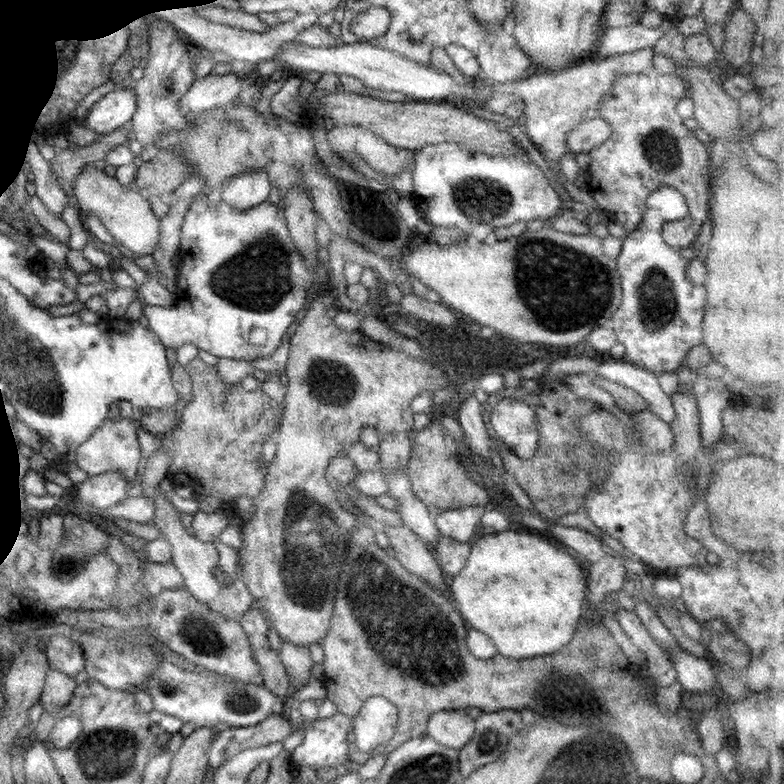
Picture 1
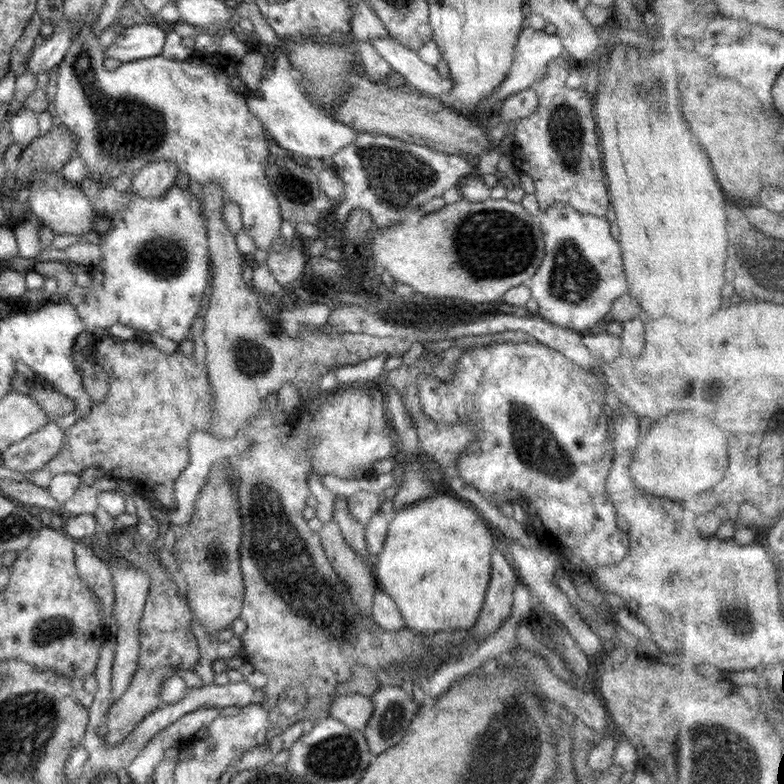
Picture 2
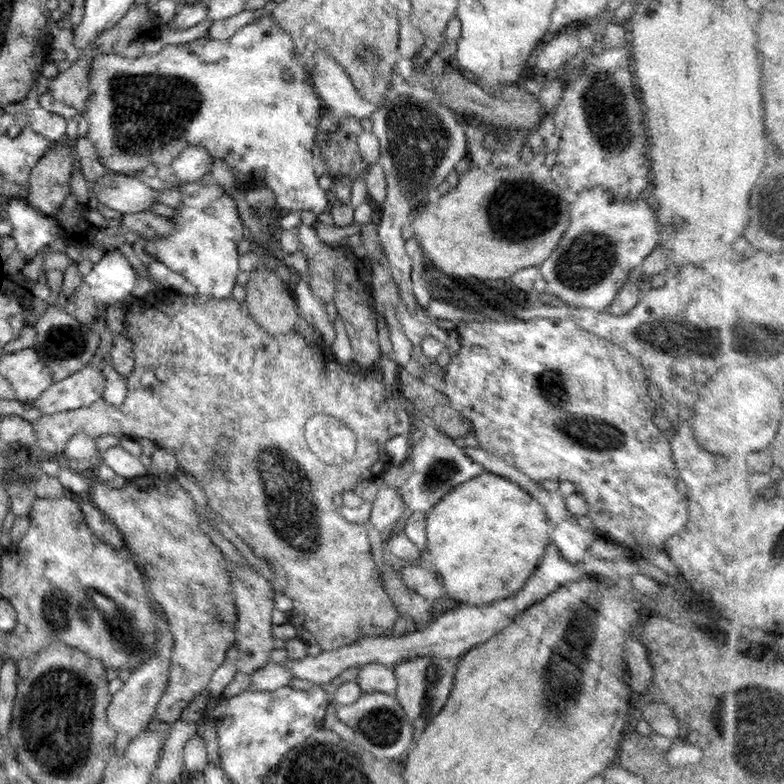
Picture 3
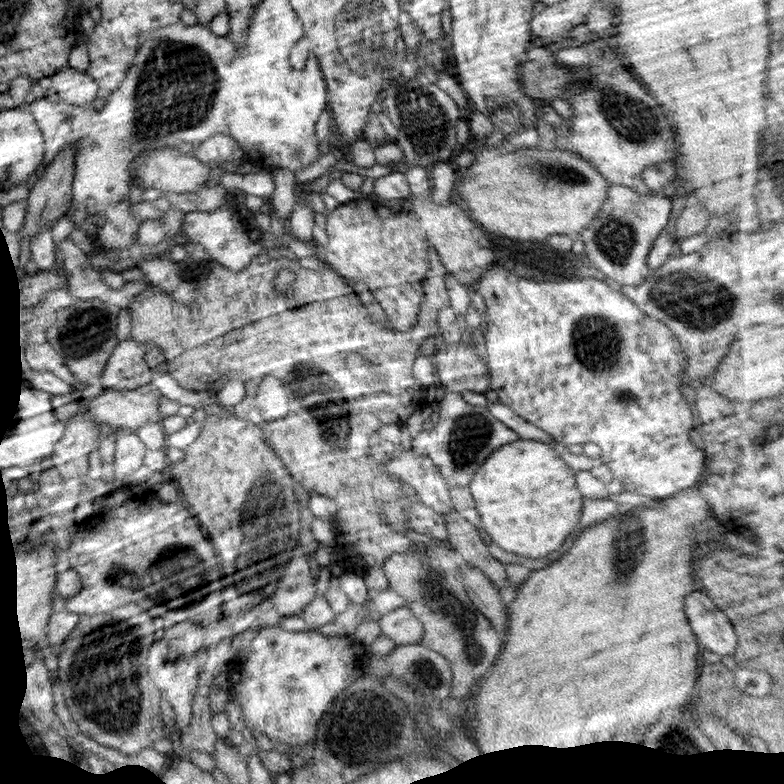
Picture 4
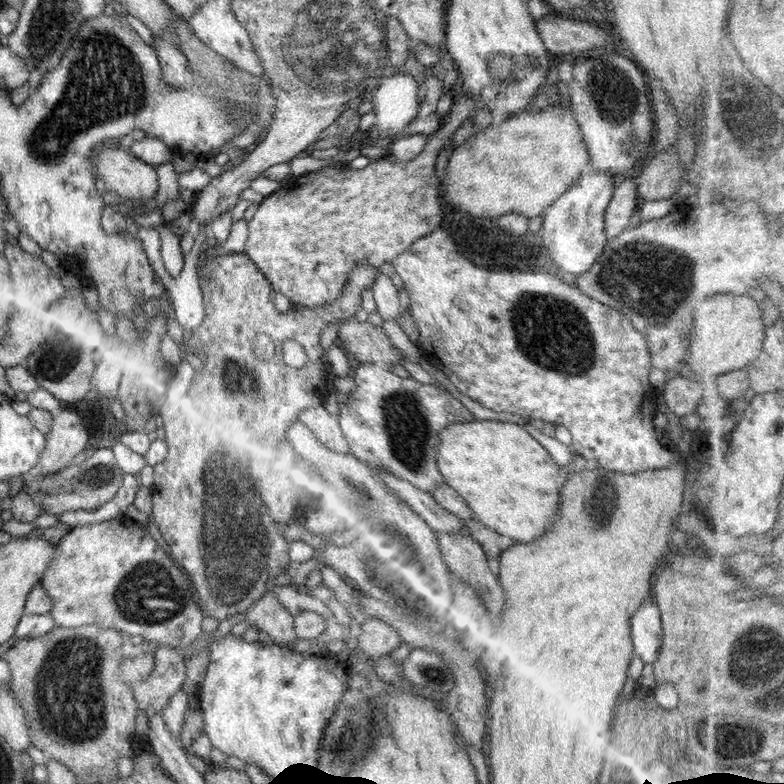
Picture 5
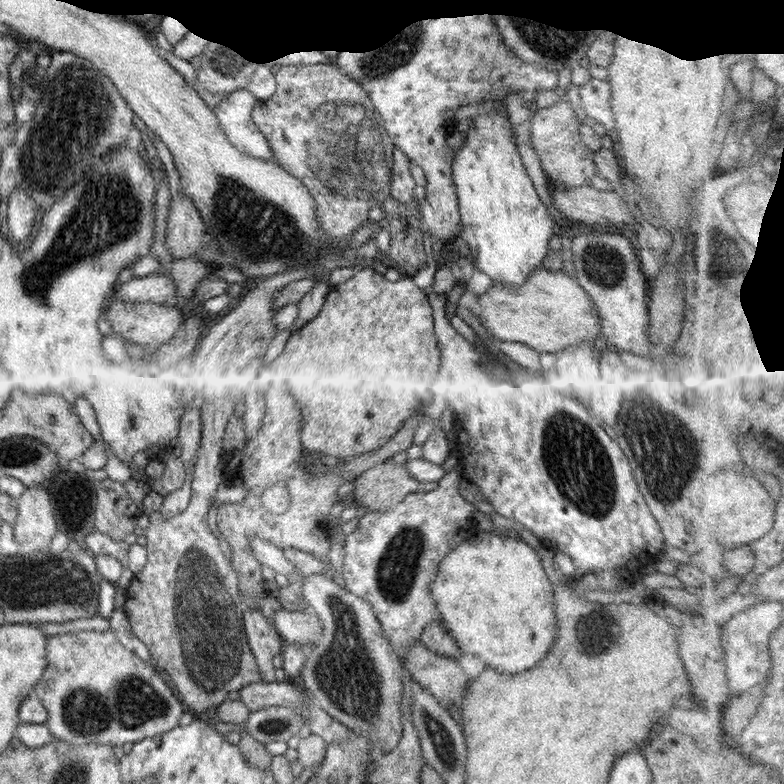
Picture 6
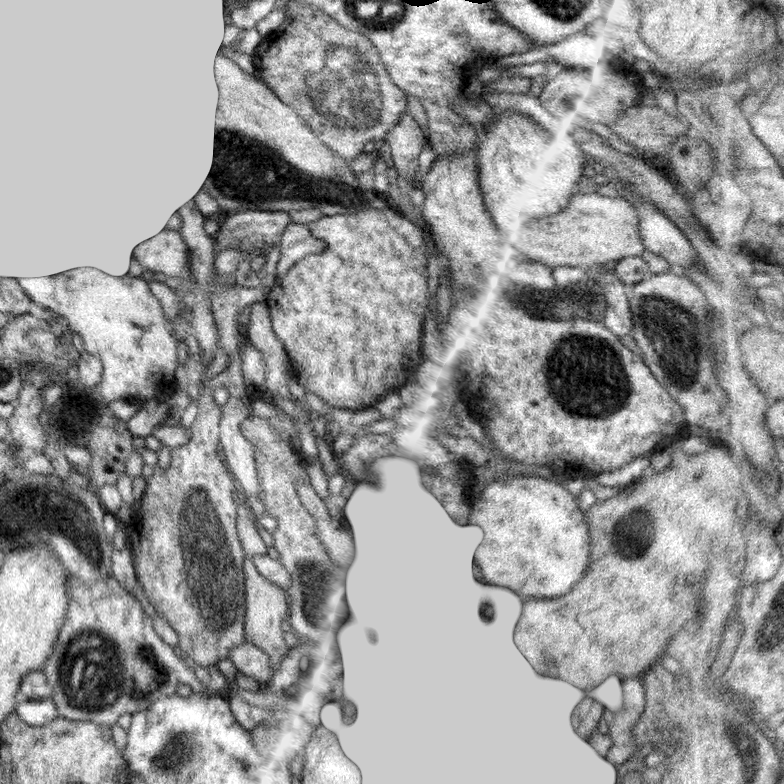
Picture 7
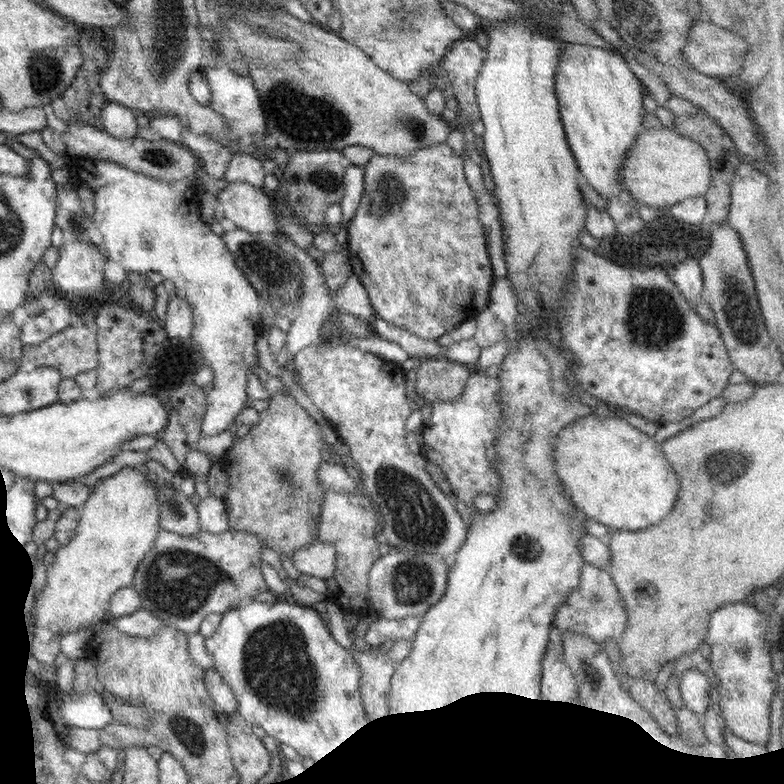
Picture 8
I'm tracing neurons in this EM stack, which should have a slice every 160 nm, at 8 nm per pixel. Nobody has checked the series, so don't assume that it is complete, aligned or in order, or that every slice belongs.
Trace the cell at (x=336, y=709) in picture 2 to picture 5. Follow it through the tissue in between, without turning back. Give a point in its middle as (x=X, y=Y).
(x=378, y=640)

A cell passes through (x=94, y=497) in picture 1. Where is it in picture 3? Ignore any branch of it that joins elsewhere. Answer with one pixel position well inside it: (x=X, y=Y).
(x=81, y=389)

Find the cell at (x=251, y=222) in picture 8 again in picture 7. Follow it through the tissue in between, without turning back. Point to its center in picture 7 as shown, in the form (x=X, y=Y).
(x=161, y=250)

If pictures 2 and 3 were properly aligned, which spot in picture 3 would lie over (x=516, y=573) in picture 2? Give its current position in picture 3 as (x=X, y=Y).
(x=564, y=539)

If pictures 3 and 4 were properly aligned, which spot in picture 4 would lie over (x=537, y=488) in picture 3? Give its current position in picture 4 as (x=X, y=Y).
(x=563, y=453)

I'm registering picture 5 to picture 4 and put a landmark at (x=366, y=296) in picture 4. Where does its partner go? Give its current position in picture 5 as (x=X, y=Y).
(x=280, y=271)

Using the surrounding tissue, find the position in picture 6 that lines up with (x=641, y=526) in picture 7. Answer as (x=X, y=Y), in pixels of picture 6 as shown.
(x=620, y=624)

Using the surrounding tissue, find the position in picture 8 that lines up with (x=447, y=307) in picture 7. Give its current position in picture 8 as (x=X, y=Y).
(x=521, y=228)

